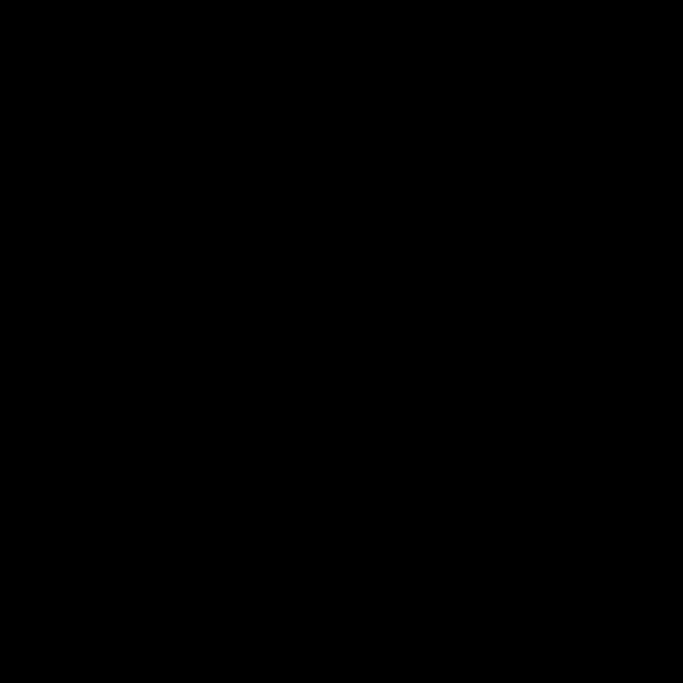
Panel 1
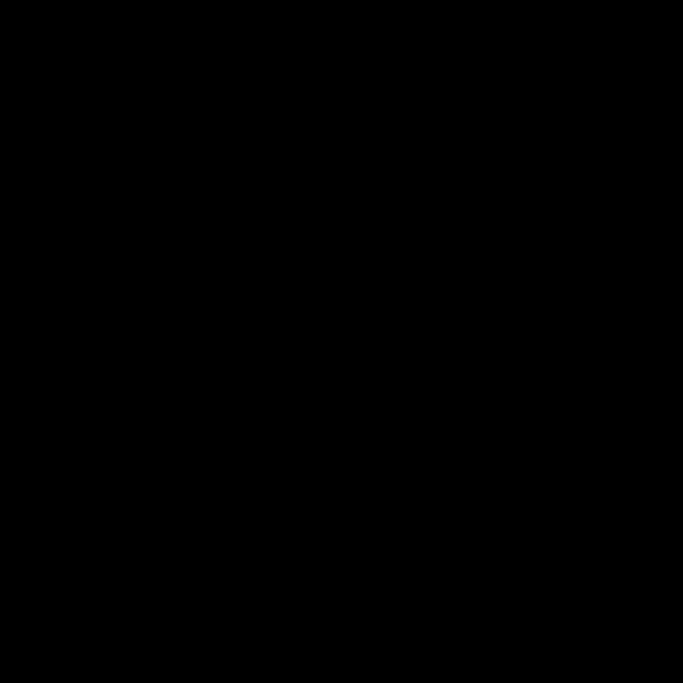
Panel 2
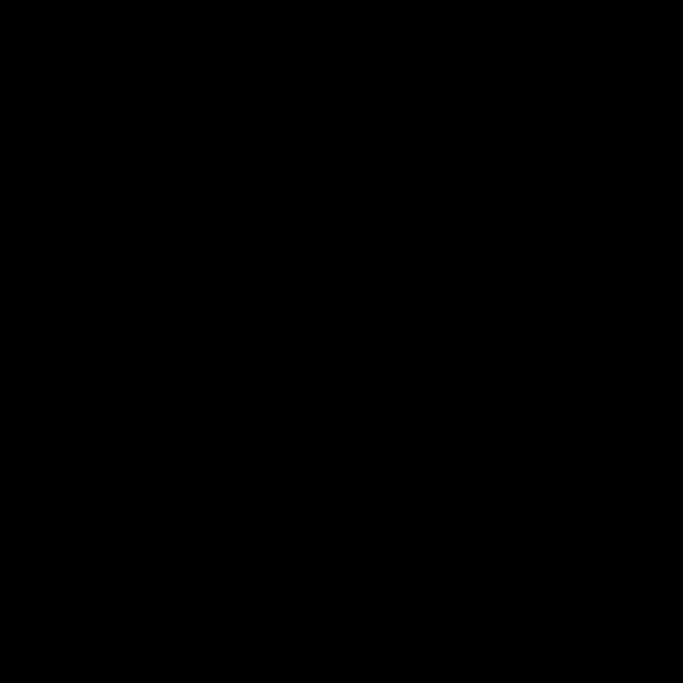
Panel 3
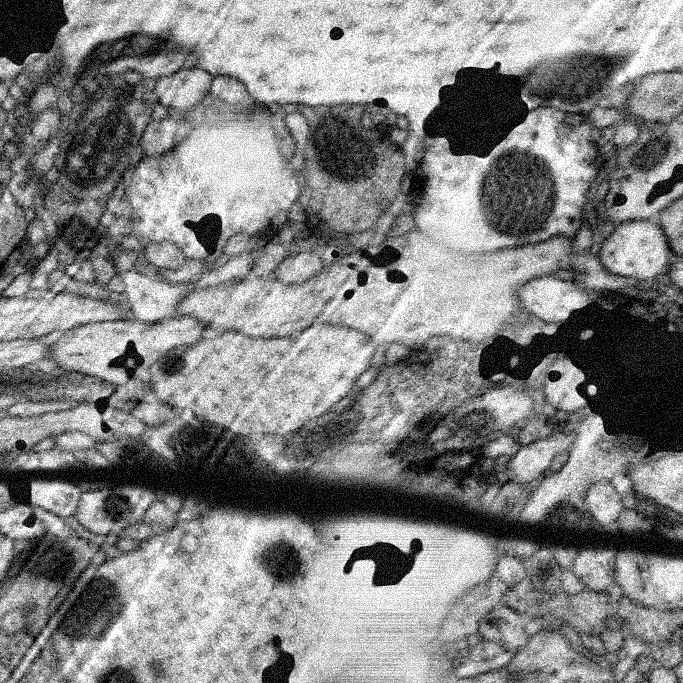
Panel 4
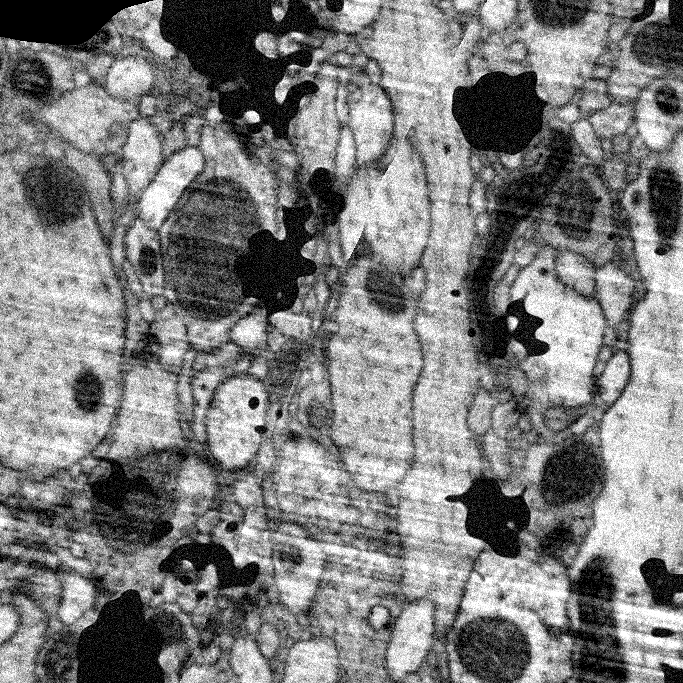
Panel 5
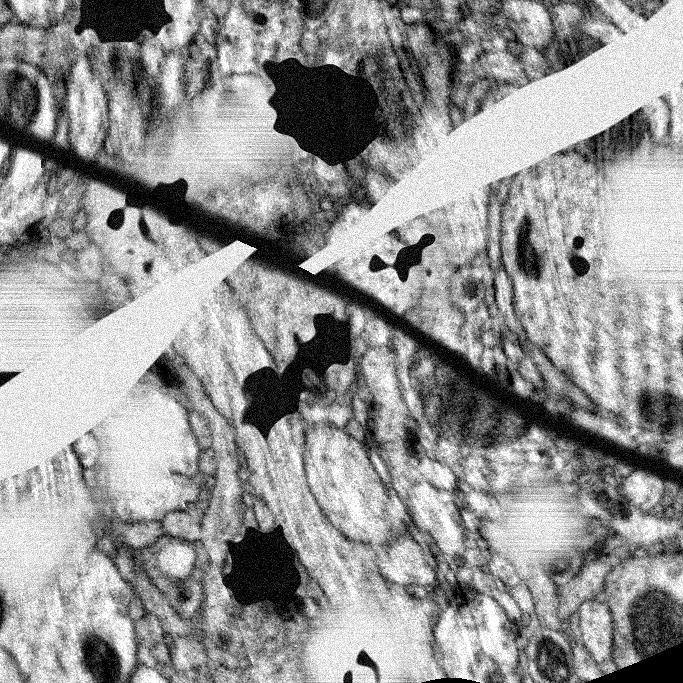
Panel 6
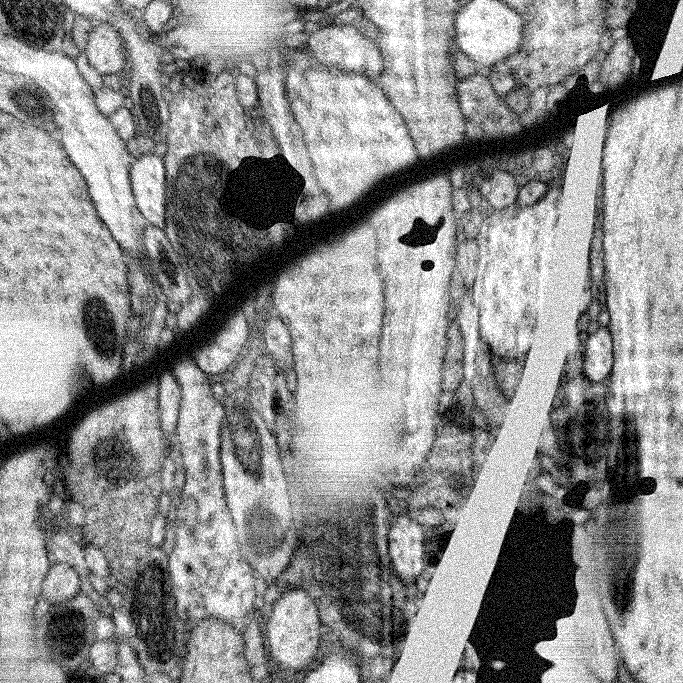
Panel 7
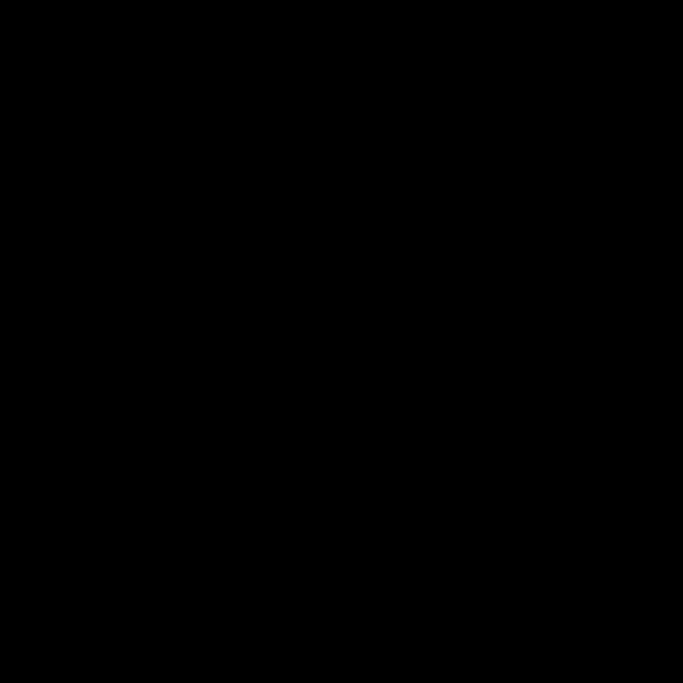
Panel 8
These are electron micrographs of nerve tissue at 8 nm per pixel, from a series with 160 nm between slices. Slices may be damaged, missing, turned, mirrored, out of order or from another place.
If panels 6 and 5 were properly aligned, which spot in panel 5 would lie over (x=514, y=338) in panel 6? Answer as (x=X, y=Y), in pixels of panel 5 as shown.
(x=130, y=301)

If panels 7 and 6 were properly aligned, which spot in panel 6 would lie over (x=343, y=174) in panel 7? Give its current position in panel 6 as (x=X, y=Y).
(x=371, y=484)

